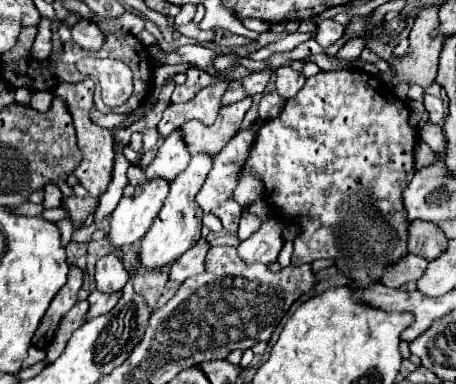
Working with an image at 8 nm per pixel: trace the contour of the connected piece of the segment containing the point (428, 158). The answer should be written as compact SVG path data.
M419 141L415 149L415 170L418 171L434 163L436 156L429 146Z

